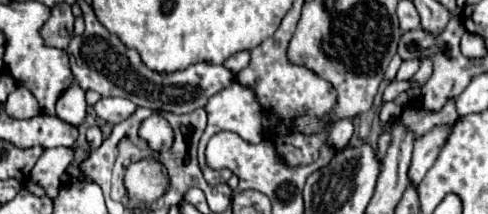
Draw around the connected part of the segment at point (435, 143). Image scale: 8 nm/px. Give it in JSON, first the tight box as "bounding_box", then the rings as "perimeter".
{"bounding_box":[408,127,452,185],"perimeter":[[[434,127],[430,133],[426,133],[422,139],[418,139],[414,143],[414,151],[412,151],[412,163],[410,163],[410,171],[408,171],[408,179],[410,179],[410,185],[418,185],[426,171],[434,165],[442,145],[446,143],[446,137],[450,133],[452,127]]]}

